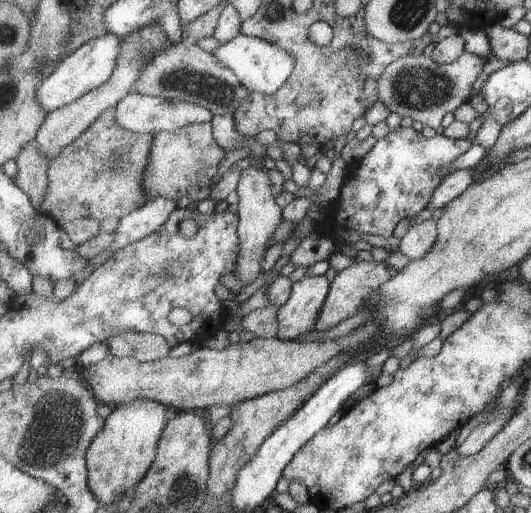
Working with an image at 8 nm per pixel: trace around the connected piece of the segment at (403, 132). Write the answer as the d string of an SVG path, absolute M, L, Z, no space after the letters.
M412 127L394 128L390 135L379 138L378 143L372 147L372 151L364 159L351 167L348 179L341 189L340 201L338 200L338 204L334 203L338 207L334 207L334 211L330 211L330 223L326 223L326 227L342 227L342 223L346 223L346 228L342 229L352 229L360 235L392 237L394 229L400 221L414 217L429 207L434 191L454 171L447 170L446 166L466 153L472 144L473 139L452 139L446 137L446 134L442 132L438 132L433 138L428 138Z

